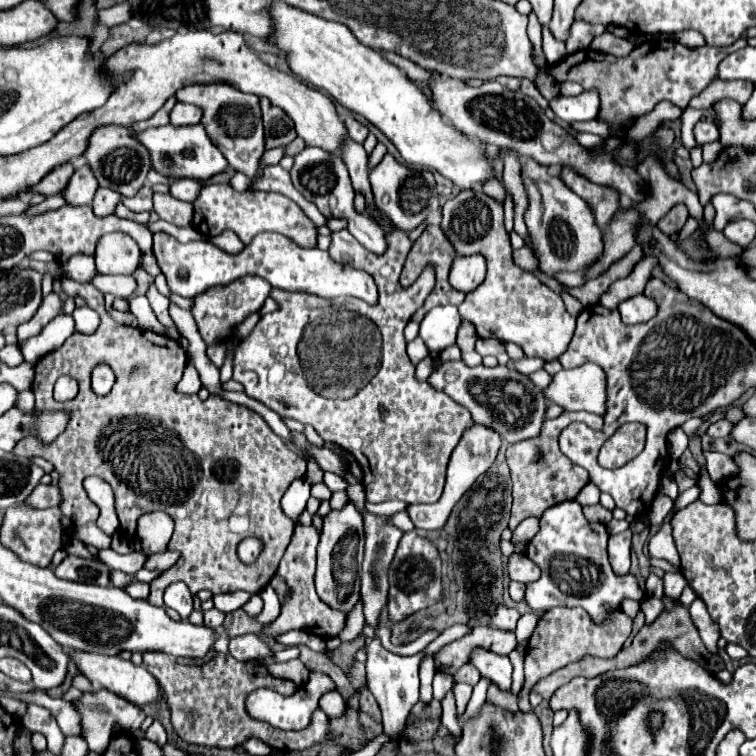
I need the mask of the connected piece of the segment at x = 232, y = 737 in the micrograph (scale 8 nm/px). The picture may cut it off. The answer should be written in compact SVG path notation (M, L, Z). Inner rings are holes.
M142 652L142 658L142 666L160 682L168 706L172 710L172 726L184 742L218 748L236 748L254 736L274 750L308 750L316 744L328 744L336 740L336 736L330 730L330 718L322 710L314 712L310 730L302 732L286 732L280 728L276 730L270 724L264 724L248 716L246 698L256 688L272 688L274 692L286 696L294 694L298 688L292 680L272 678L260 662L238 662L232 660L232 656L218 654L214 660L210 660L204 666L198 666L196 670L194 666L178 664L166 652Z

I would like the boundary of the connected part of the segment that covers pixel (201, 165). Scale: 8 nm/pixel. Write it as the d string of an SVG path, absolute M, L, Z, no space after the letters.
M202 124L196 126L160 126L148 128L140 134L132 134L144 148L148 148L152 170L164 174L168 178L194 178L194 180L208 180L214 174L226 170L228 162L224 160L222 152L214 146L214 142L206 136Z

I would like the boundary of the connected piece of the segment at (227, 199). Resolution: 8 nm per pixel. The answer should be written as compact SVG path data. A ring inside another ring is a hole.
M206 184L194 202L194 222L198 232L206 236L216 236L222 230L234 230L242 242L250 242L260 232L278 232L288 236L300 246L316 246L316 226L300 212L300 208L280 196L278 192L236 192L228 184Z

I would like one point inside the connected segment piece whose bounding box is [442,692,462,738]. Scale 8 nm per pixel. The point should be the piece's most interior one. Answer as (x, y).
(448, 709)

